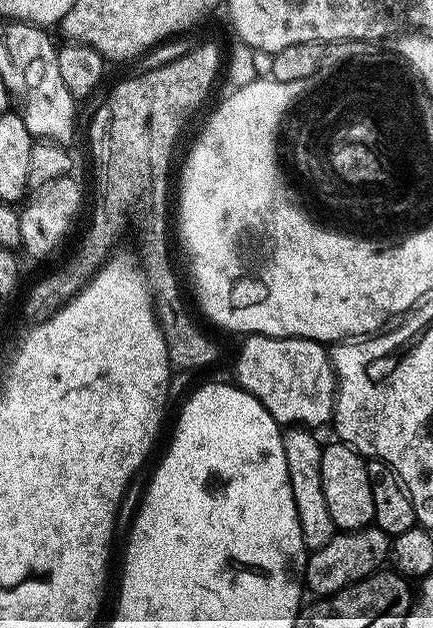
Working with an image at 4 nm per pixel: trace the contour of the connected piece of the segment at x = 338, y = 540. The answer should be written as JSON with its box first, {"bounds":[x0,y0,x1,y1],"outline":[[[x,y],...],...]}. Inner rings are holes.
{"bounds":[303,526,391,597],"outline":[[[375,526],[360,528],[354,532],[338,531],[327,542],[327,546],[314,549],[308,553],[303,573],[303,584],[314,592],[314,597],[334,596],[355,582],[373,575],[382,567],[381,563],[389,560],[391,537]]]}

